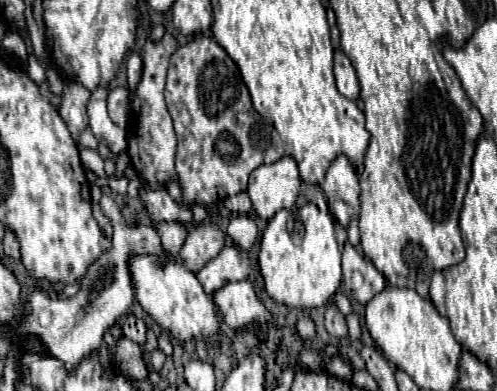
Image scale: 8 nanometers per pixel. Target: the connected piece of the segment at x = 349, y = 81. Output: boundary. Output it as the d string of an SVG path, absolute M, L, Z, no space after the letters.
M335 52L335 80L337 80L337 90L349 98L349 100L357 100L359 98L359 80L357 74L349 62L349 58L345 58L343 52Z

